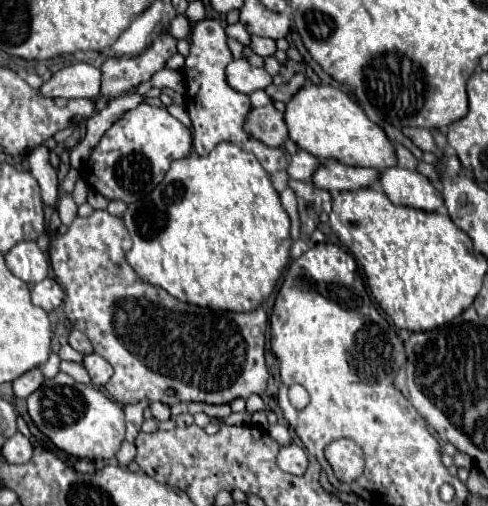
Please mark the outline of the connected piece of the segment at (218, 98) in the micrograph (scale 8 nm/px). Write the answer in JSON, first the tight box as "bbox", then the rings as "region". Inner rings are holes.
{"bbox":[184,19,288,175],"region":[[[202,19],[194,25],[192,31],[192,47],[190,47],[190,55],[186,57],[186,65],[184,65],[184,77],[186,77],[186,111],[192,119],[192,143],[198,155],[208,155],[218,143],[222,141],[230,141],[238,147],[242,147],[244,151],[256,155],[256,159],[260,161],[260,165],[266,169],[268,175],[276,173],[278,169],[286,169],[288,161],[282,149],[276,147],[266,147],[260,141],[252,139],[250,135],[244,133],[242,123],[246,113],[252,109],[248,95],[234,91],[228,83],[226,83],[226,75],[224,69],[226,65],[232,61],[232,53],[226,45],[226,33],[224,27],[218,19]]]}

